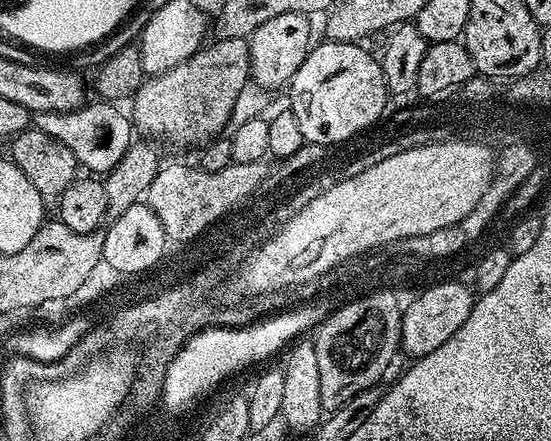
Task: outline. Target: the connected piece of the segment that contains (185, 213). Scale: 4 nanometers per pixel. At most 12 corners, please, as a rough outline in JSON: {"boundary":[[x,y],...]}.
{"boundary":[[258,161],[202,174],[161,164],[146,203],[190,243],[259,181]]}

